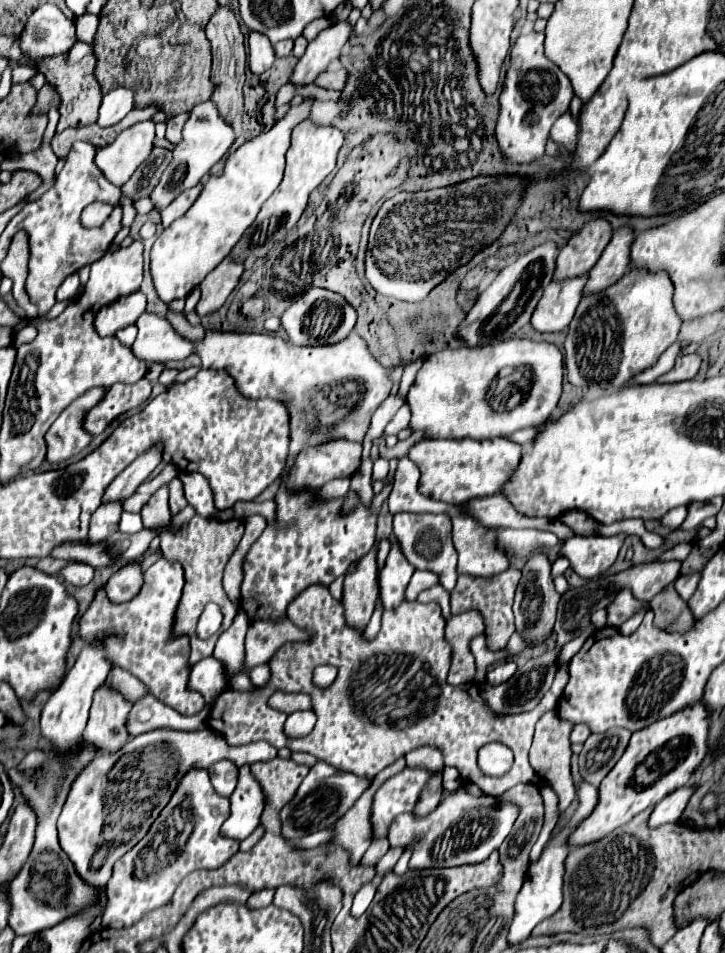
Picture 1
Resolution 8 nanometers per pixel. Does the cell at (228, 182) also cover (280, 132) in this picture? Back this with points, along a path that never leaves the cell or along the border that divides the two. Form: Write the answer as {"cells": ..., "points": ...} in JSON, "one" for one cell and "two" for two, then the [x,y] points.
{"cells":"one","points":[[260,166],[267,144]]}

